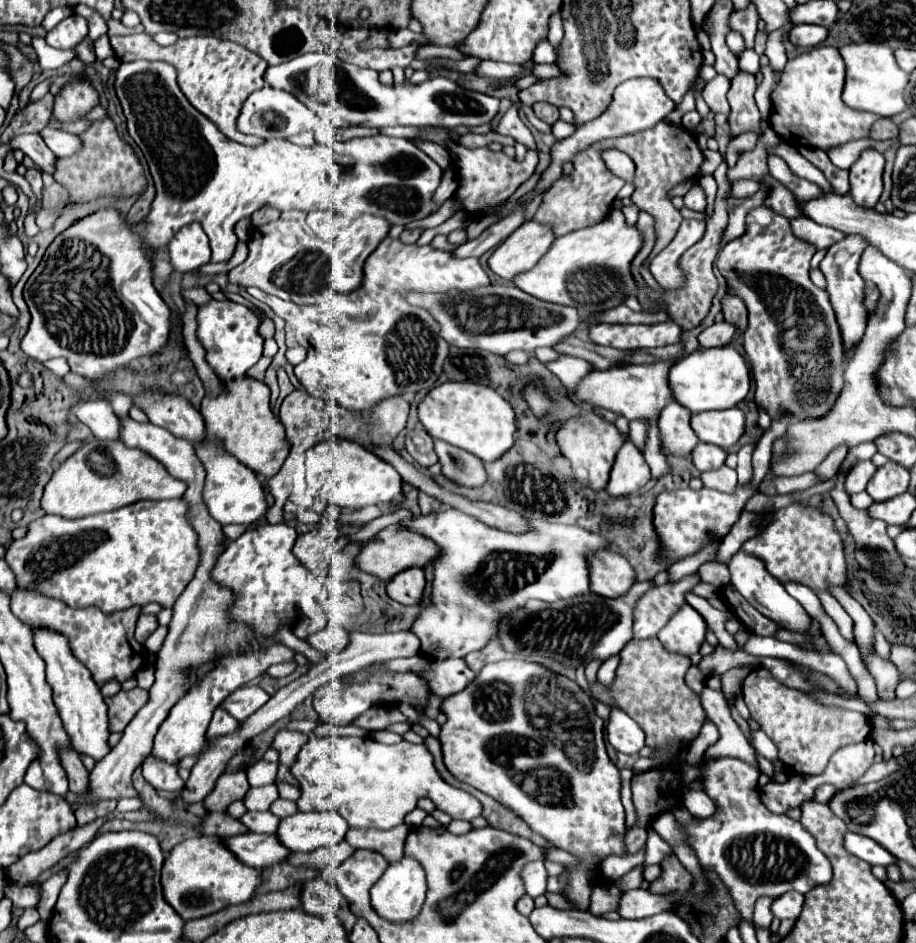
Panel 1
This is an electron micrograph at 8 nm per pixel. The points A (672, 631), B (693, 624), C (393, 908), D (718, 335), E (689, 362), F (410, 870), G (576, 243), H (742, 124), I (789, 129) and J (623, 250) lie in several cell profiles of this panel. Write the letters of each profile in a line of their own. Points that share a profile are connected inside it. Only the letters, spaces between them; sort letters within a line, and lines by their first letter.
A B
C F
D
E
G J
H
I

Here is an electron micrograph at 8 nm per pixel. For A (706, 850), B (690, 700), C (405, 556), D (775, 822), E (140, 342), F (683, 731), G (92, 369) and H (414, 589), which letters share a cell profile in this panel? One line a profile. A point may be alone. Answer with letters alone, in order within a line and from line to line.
A D
B F
C
E G
H

